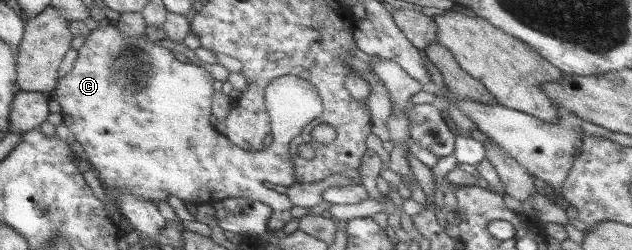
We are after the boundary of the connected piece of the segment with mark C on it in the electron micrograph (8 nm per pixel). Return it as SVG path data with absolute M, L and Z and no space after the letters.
M103 22L95 31L91 31L86 39L87 41L79 47L79 55L72 64L73 69L71 69L71 73L67 73L65 77L60 79L58 85L54 87L51 97L59 102L64 124L67 125L67 129L69 129L69 124L71 125L71 133L76 141L81 143L85 153L87 153L89 165L92 165L92 170L97 172L97 177L99 177L99 180L103 182L107 189L119 190L119 192L125 192L125 194L131 194L139 199L145 199L153 203L156 203L156 201L167 202L169 195L173 195L173 197L178 197L183 202L189 201L189 203L196 203L197 205L219 201L220 199L245 198L264 203L275 212L282 212L293 207L288 196L277 193L274 187L280 185L289 188L296 183L293 175L294 163L289 153L291 140L297 137L302 132L302 129L309 125L311 121L317 120L317 117L323 111L323 103L318 95L318 90L311 83L305 82L296 76L282 76L273 79L267 85L264 92L263 105L270 118L270 131L273 141L269 146L264 146L259 151L247 151L239 146L235 146L224 135L221 135L214 125L211 125L211 100L213 100L215 93L213 89L215 76L206 69L193 65L191 62L181 63L181 61L177 61L171 50L165 49L161 45L155 45L152 37L149 37L149 39L123 37L119 33L117 26L107 22Z

